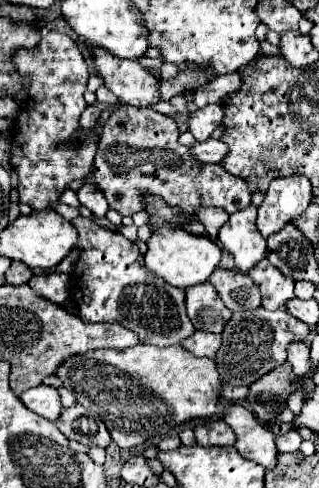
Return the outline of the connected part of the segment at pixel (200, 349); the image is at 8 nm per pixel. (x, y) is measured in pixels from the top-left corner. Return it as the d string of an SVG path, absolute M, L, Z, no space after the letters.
M196 331L192 337L182 341L184 349L194 353L196 357L214 357L216 351L220 349L220 343L222 343L222 335L208 331Z

